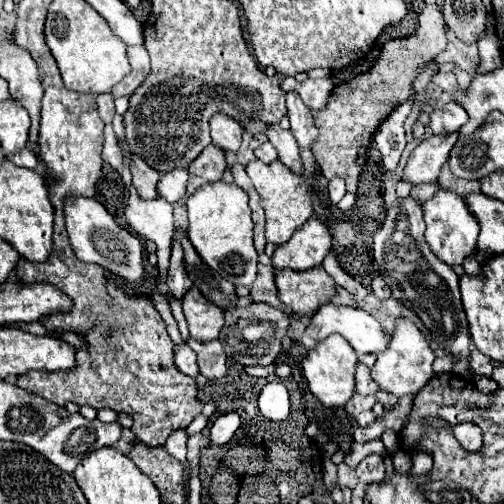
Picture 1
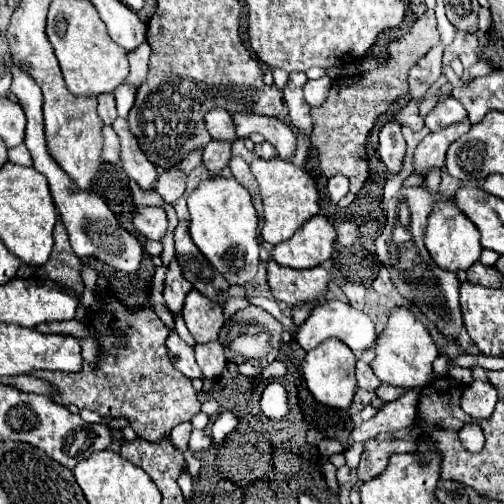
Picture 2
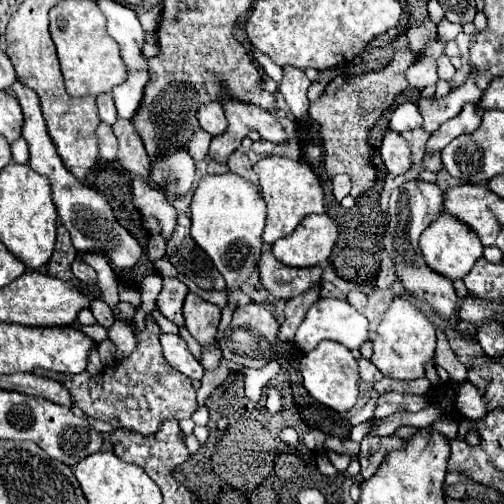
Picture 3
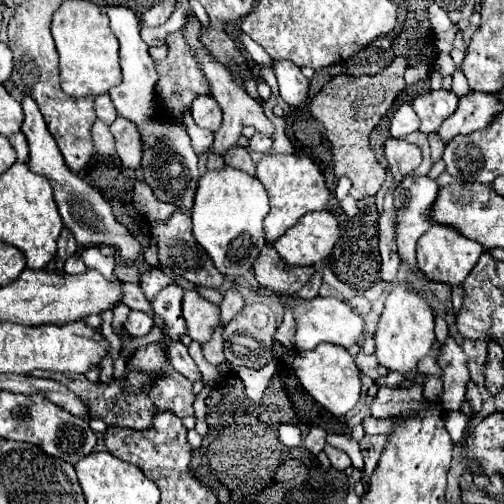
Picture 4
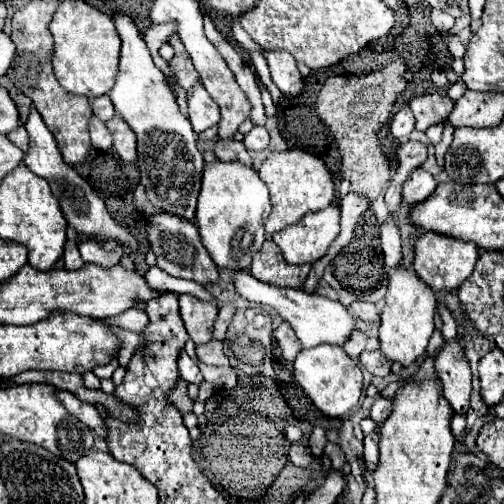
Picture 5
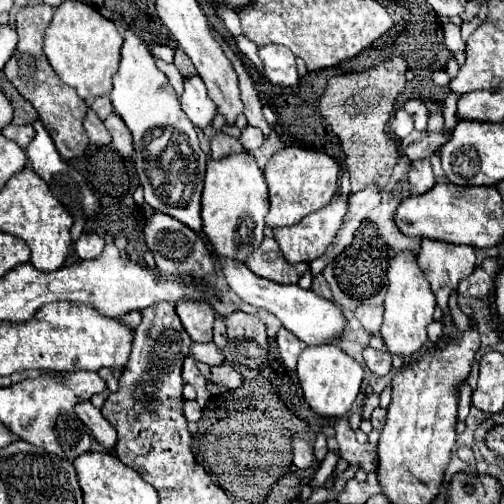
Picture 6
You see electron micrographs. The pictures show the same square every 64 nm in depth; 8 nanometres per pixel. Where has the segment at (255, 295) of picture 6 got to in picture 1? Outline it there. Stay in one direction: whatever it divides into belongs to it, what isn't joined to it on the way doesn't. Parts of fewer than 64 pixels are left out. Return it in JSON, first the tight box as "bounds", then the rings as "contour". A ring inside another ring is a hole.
{"bounds":[300,302,390,354],"contour":[[[328,302],[328,304],[324,304],[324,306],[318,308],[318,312],[312,316],[312,320],[310,320],[310,324],[308,324],[308,328],[306,328],[306,332],[304,332],[304,336],[302,336],[300,342],[306,348],[314,348],[320,340],[324,340],[326,336],[330,336],[334,332],[342,334],[352,344],[352,348],[358,354],[378,354],[378,352],[384,352],[386,346],[388,346],[388,342],[390,342],[390,336],[386,334],[384,326],[372,314],[364,312],[362,308],[338,306],[338,304],[332,304],[332,302]]]}

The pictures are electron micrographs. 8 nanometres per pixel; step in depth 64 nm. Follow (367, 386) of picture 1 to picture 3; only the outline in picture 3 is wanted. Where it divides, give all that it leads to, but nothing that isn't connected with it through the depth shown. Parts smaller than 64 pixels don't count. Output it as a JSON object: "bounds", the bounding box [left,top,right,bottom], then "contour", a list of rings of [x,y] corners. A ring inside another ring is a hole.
{"bounds":[358,358,382,384],"contour":[[[360,358],[360,360],[358,360],[358,366],[360,366],[360,378],[362,378],[362,382],[374,384],[374,382],[378,382],[378,380],[382,378],[382,376],[380,376],[380,372],[376,370],[376,366],[372,366],[372,364],[370,364],[370,360]]]}

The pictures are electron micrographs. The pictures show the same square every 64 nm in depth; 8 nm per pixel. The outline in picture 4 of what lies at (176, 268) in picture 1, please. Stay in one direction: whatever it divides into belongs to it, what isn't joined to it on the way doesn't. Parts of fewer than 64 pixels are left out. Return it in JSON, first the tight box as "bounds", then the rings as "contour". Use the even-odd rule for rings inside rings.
{"bounds":[152,284,186,338],"contour":[[[168,284],[158,292],[158,296],[152,300],[154,312],[166,322],[166,334],[180,338],[186,334],[186,322],[182,316],[182,296],[184,288],[178,284]]]}

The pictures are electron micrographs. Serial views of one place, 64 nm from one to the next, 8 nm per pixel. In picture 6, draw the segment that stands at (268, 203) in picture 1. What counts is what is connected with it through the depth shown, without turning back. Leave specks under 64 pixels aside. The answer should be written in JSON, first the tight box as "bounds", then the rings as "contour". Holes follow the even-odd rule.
{"bounds":[264,146,338,226],"contour":[[[288,146],[268,160],[264,166],[264,180],[270,190],[270,212],[266,216],[266,226],[292,226],[306,214],[322,210],[334,194],[338,194],[338,164],[328,154]]]}

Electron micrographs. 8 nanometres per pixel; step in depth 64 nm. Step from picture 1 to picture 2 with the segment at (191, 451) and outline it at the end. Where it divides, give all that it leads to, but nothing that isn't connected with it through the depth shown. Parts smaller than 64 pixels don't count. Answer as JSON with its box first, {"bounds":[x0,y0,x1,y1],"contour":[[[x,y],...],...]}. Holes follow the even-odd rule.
{"bounds":[189,429,212,452],"contour":[[[193,429],[191,432],[189,447],[196,452],[205,447],[210,448],[212,445],[211,439],[205,434],[204,430]]]}

